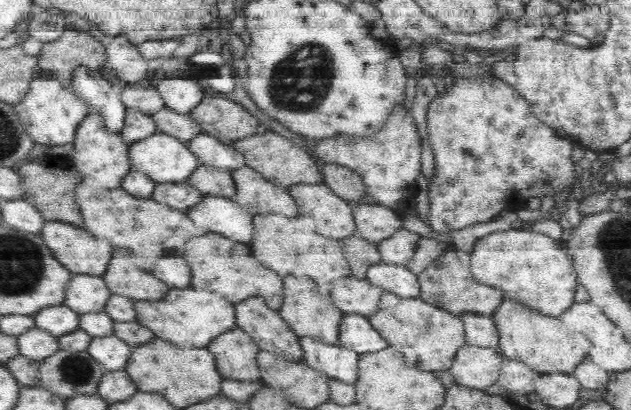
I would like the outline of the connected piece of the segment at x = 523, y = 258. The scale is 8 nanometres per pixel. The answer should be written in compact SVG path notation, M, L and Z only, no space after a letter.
M528 225L490 233L478 239L470 253L470 270L474 281L502 289L505 298L518 301L543 315L559 317L575 303L576 290L573 289L578 285L578 273L574 269L571 255L558 241L529 229Z

